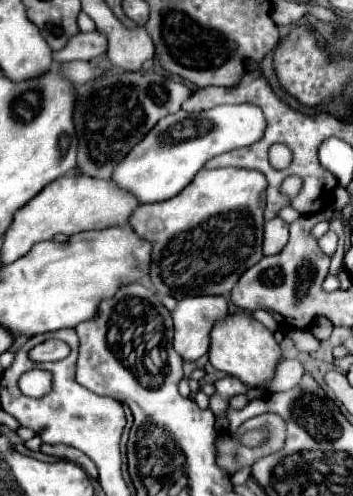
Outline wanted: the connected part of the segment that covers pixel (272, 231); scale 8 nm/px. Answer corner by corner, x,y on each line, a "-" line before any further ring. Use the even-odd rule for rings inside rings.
280,218
264,222
264,254
278,254
288,242
288,224

